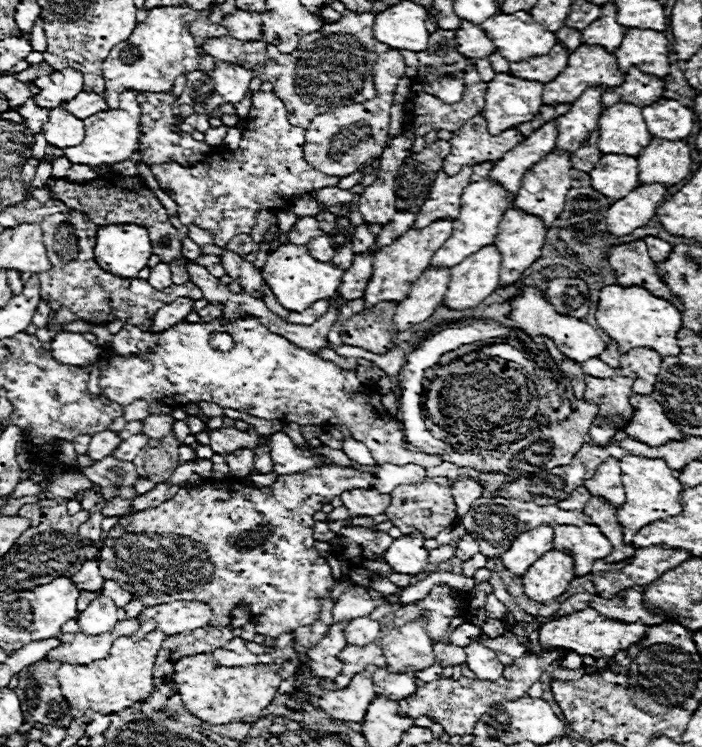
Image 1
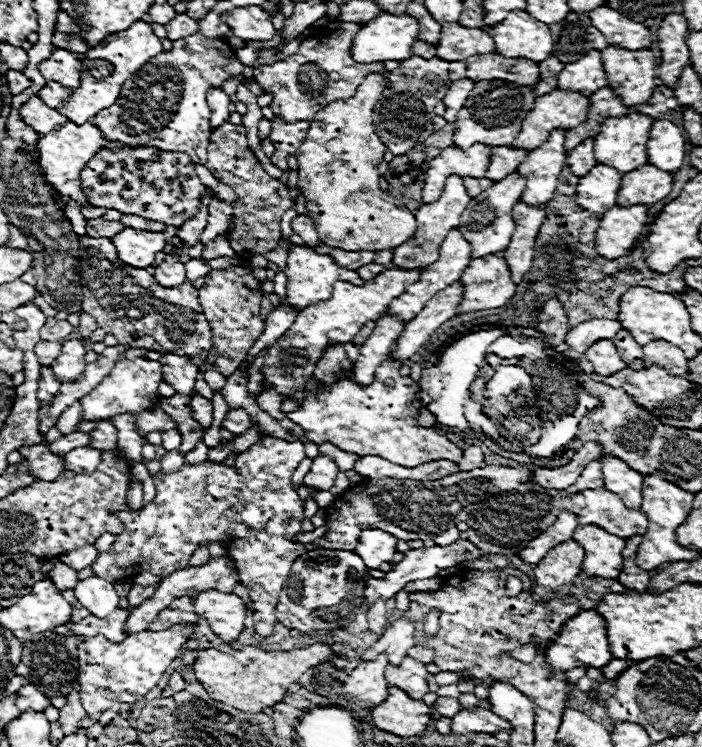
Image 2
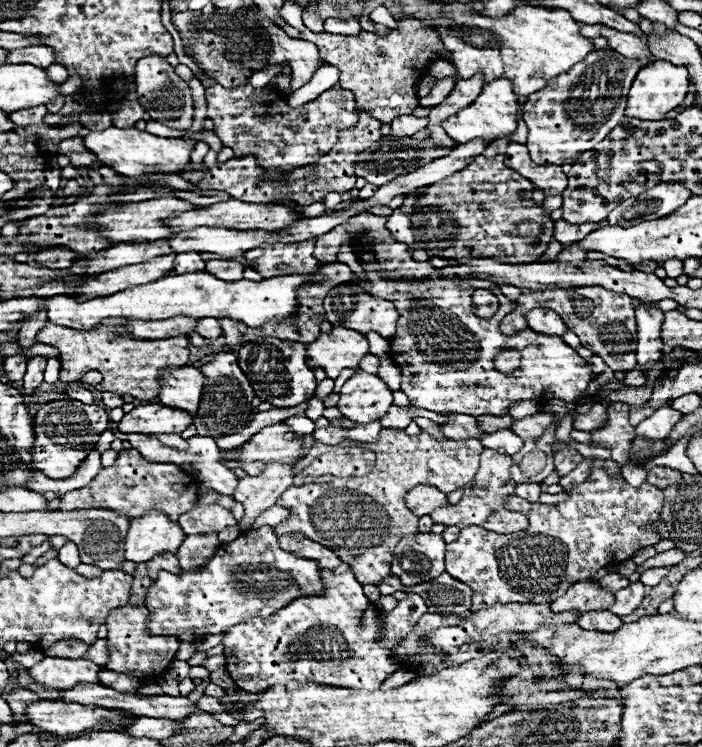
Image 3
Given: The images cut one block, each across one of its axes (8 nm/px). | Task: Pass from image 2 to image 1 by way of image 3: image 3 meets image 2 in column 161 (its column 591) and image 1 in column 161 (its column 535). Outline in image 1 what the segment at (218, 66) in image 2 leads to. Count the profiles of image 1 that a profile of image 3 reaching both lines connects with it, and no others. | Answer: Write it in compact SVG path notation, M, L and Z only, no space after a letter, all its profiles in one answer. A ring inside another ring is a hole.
M170 90L166 94L138 94L138 102L142 102L142 108L146 110L146 114L142 114L142 148L140 148L146 164L172 160L182 166L192 166L192 162L202 162L208 156L210 146L204 140L198 142L186 132L172 132L172 126L176 124L176 116L172 114L172 104L176 102L176 96L172 96Z

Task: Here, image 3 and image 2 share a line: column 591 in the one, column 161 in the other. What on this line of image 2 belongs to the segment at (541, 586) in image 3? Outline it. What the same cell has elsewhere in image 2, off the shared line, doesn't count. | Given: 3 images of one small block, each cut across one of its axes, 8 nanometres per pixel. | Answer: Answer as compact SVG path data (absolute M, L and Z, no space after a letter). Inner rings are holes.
M262 436L256 444L236 457L234 466L204 462L198 466L182 466L174 474L156 474L156 498L142 506L140 510L130 510L128 514L118 512L120 522L124 524L124 532L116 536L116 542L112 544L110 552L98 554L96 562L92 564L94 572L100 578L106 578L108 582L114 582L116 576L136 576L138 572L152 572L154 576L166 576L174 570L186 568L186 562L194 554L200 544L212 544L220 542L228 556L232 558L240 584L246 586L252 594L254 602L254 630L260 636L272 636L276 620L276 604L278 594L284 588L286 576L294 564L294 560L302 554L306 554L306 546L300 542L294 542L292 538L302 532L302 520L304 520L304 502L296 494L292 486L292 472L296 466L306 458L304 444L300 440L286 442L282 438Z

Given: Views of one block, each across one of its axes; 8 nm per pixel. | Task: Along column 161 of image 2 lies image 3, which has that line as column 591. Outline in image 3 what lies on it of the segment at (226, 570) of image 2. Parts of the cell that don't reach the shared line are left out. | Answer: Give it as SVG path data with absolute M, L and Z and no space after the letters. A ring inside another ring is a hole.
M582 580L572 584L566 594L550 604L552 612L566 612L566 610L578 610L578 612L592 612L592 610L608 610L612 606L612 592L600 590L596 586L596 580Z

